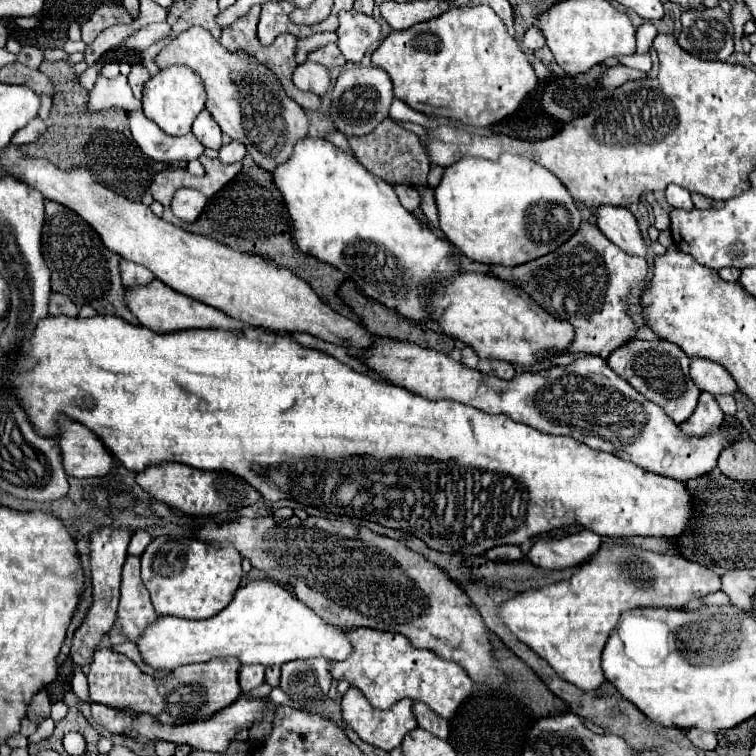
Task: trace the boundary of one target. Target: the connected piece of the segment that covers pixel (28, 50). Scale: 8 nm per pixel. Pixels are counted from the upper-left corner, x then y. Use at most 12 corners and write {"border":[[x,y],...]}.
{"border":[[25,46],[17,62],[39,68],[43,52],[35,46]]}

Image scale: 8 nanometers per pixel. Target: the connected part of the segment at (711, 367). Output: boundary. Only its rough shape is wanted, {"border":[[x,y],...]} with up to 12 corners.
{"border":[[693,358],[691,378],[713,396],[737,392],[733,376],[721,364]]}

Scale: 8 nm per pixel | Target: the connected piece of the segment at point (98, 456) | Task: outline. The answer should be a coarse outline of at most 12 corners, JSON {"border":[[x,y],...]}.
{"border":[[61,418],[65,472],[101,478],[115,468],[103,442],[83,424]]}

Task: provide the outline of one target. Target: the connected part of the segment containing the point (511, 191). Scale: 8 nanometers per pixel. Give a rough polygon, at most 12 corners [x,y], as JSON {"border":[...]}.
{"border":[[517,154],[461,158],[435,204],[445,238],[519,266],[581,222],[559,178]]}

